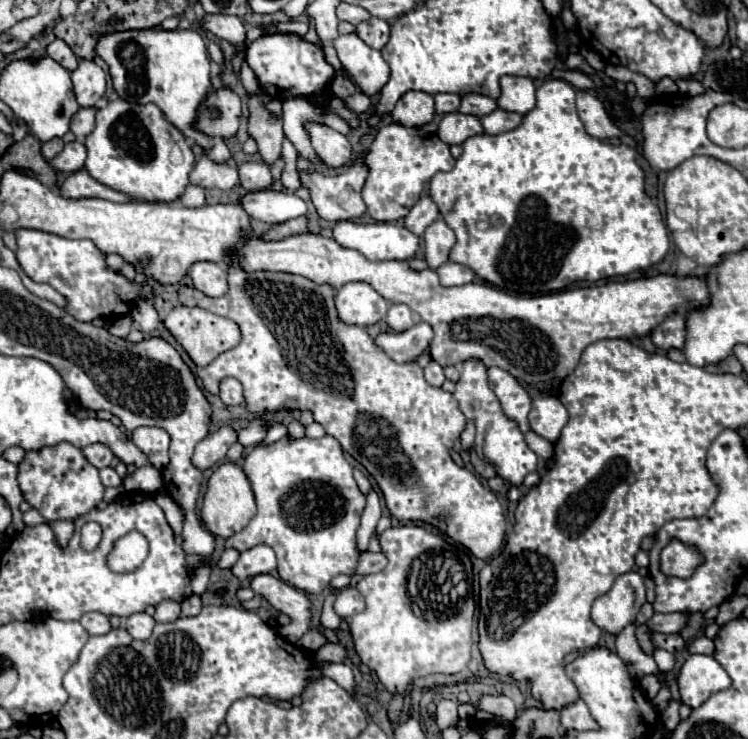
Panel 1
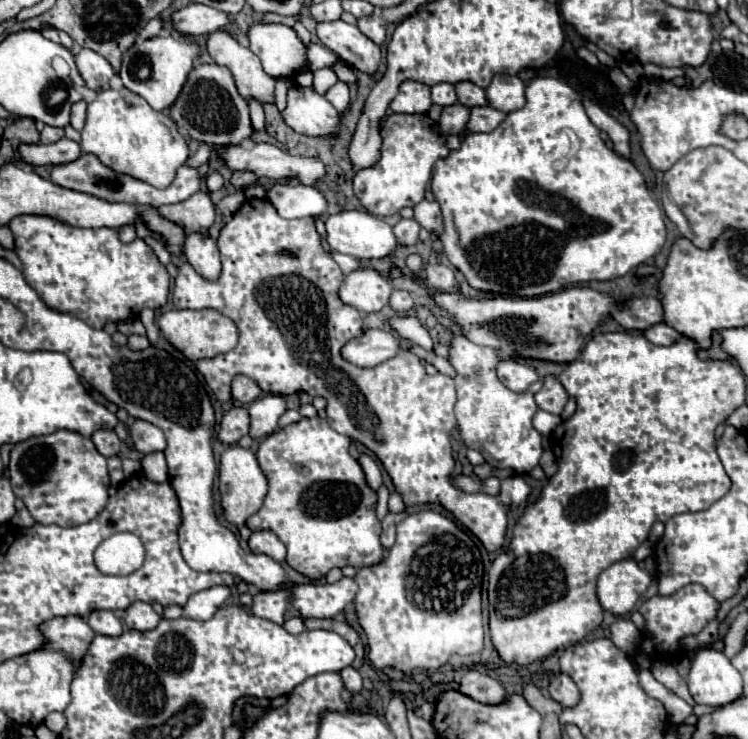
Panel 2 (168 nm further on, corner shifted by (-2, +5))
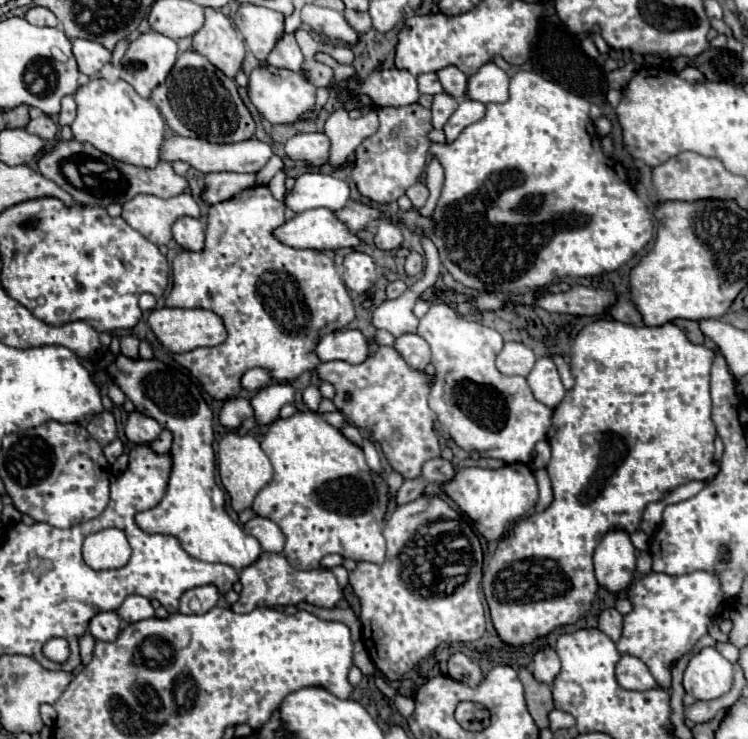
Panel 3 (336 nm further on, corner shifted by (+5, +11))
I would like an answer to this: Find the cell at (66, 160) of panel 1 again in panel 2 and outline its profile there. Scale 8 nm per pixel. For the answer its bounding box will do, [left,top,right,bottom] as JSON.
[19,138,81,166]

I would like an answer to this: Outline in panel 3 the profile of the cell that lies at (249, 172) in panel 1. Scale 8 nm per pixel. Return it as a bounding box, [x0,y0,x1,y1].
[202,172,254,204]

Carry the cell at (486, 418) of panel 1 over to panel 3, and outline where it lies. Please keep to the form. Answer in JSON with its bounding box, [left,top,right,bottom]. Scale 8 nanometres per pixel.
[418,304,552,464]

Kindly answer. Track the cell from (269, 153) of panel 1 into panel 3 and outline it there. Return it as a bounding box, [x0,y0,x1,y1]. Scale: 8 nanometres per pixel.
[194,8,246,78]

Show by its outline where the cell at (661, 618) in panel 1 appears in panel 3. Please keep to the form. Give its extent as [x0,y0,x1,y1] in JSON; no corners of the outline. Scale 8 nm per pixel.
[616,572,732,688]

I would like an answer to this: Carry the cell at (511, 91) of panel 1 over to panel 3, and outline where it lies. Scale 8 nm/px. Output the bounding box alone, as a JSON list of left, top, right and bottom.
[466,64,508,104]

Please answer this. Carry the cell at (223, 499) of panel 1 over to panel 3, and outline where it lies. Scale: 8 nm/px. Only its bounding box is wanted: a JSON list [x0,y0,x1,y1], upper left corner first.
[218,432,272,512]

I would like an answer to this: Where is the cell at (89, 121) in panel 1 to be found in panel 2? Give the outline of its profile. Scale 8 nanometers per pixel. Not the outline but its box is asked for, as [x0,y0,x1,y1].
[71,100,87,130]

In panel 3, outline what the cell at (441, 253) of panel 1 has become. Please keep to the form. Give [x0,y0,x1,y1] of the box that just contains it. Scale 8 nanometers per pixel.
[406,182,428,210]

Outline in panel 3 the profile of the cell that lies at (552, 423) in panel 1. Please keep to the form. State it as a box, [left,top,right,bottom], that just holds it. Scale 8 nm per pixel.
[526,356,566,408]

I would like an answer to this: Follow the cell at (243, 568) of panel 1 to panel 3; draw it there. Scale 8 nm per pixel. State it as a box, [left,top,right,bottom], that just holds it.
[244,516,284,554]

